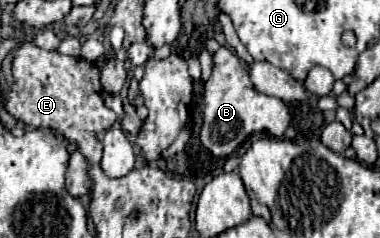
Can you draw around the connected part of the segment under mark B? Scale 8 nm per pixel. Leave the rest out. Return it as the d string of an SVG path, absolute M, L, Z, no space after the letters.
M222 46L214 54L212 74L204 84L202 98L202 128L200 142L218 158L230 156L248 136L256 132L270 132L276 138L284 136L284 130L290 124L290 112L286 104L274 96L258 94L250 82L246 64L240 62L238 54Z

